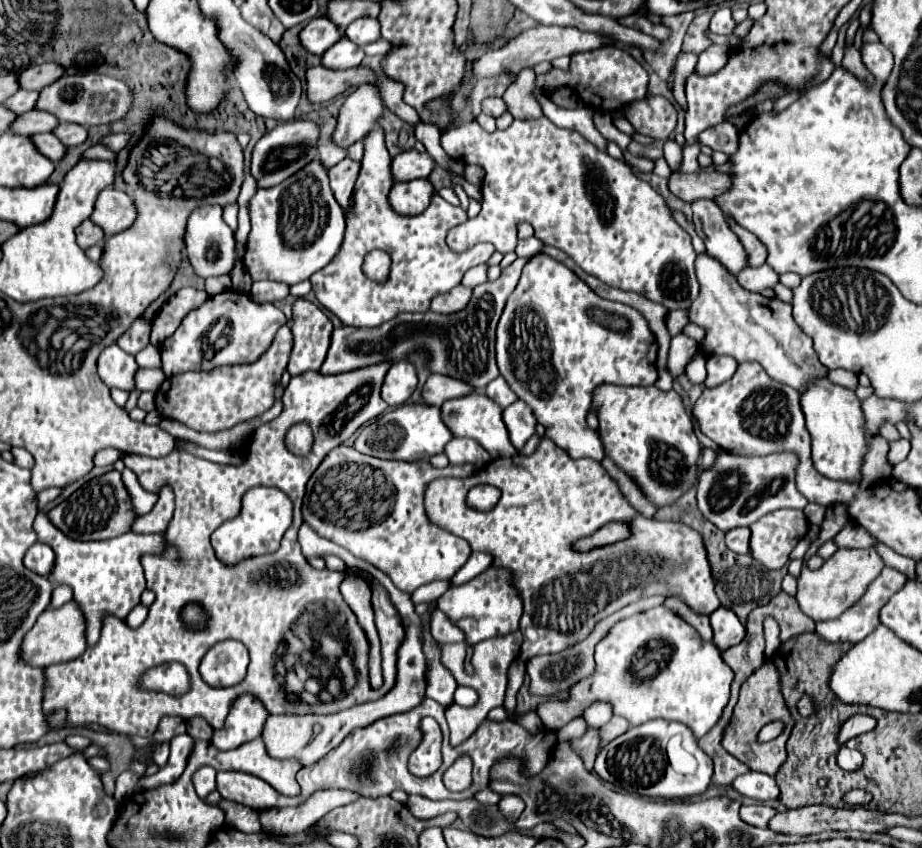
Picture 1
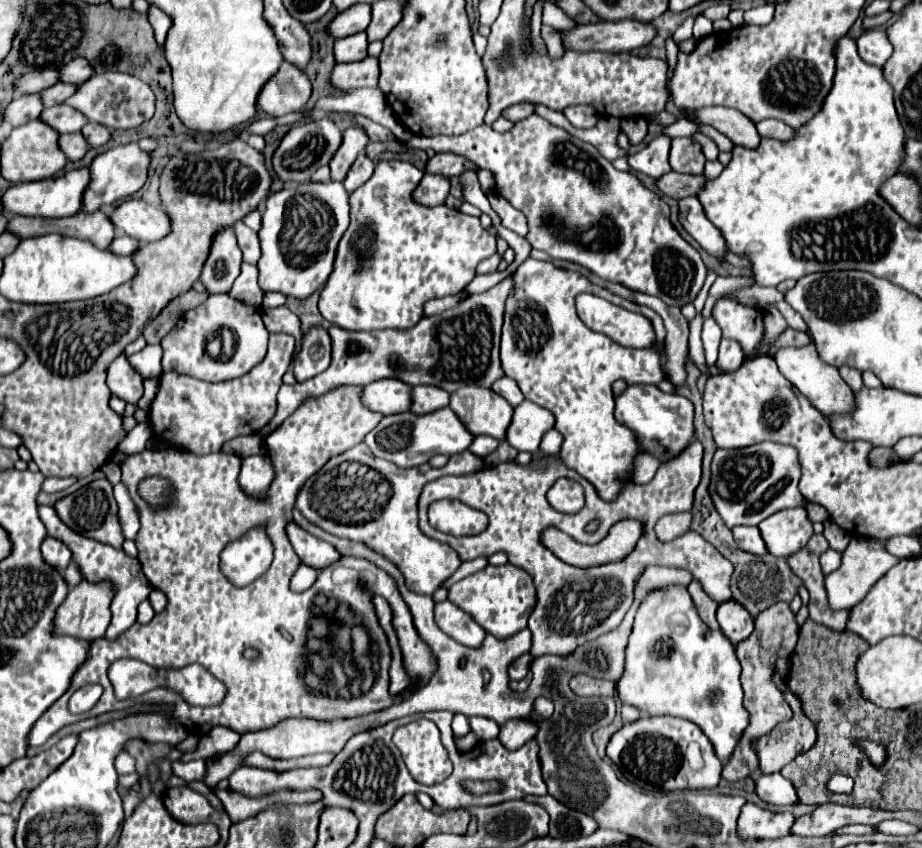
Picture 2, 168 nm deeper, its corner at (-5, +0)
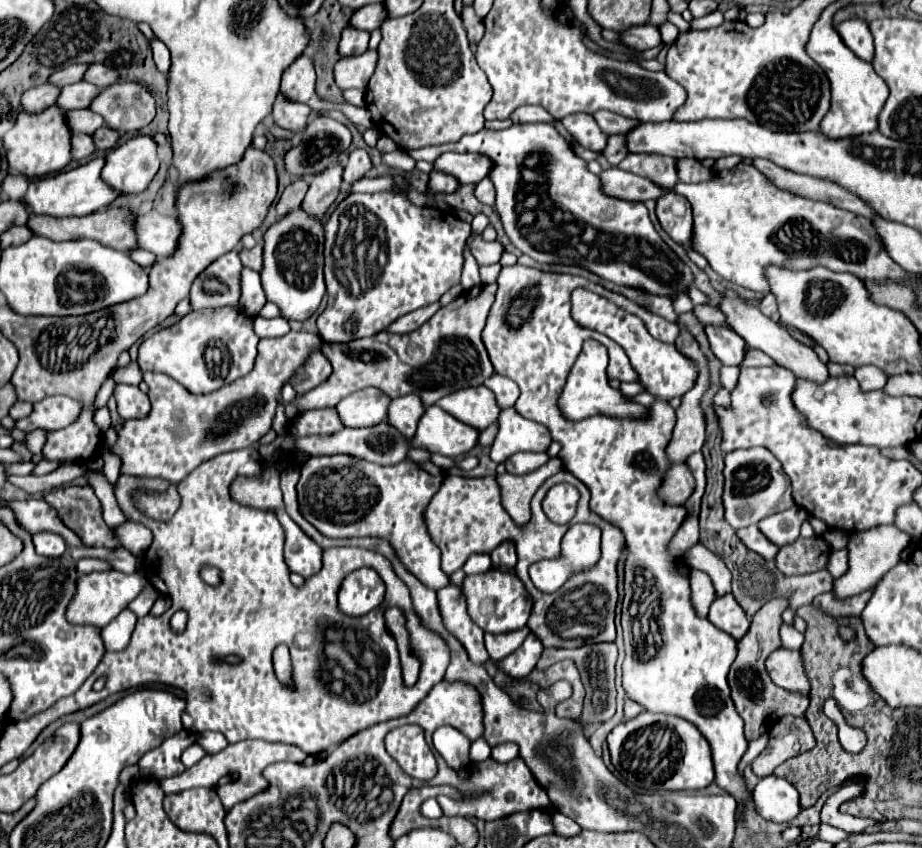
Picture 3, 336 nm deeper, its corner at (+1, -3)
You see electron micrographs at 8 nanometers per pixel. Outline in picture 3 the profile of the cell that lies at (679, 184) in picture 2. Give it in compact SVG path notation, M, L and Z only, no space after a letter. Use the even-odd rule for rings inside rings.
M610 168L600 174L602 178L602 188L606 194L622 198L622 200L636 200L644 202L648 198L658 200L660 196L666 194L666 188L658 188L654 182L634 176L630 172L624 172L620 168Z

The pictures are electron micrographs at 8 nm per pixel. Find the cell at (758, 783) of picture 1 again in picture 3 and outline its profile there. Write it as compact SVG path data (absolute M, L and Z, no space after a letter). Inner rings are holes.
M766 776L762 778L754 792L754 804L762 818L772 822L790 822L800 812L800 794L798 790L784 778Z

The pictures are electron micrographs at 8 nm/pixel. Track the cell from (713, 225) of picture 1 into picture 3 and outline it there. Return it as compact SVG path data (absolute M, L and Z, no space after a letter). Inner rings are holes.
M668 192L666 196L658 198L656 216L666 234L674 242L690 250L690 232L694 232L694 220L688 200L684 196L678 196L676 192Z

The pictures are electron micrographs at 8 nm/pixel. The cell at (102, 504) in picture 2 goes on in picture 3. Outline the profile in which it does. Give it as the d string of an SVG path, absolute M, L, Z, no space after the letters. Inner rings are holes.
M90 486L56 488L44 500L58 510L60 520L74 530L86 546L118 546L118 540L102 520L102 504Z

